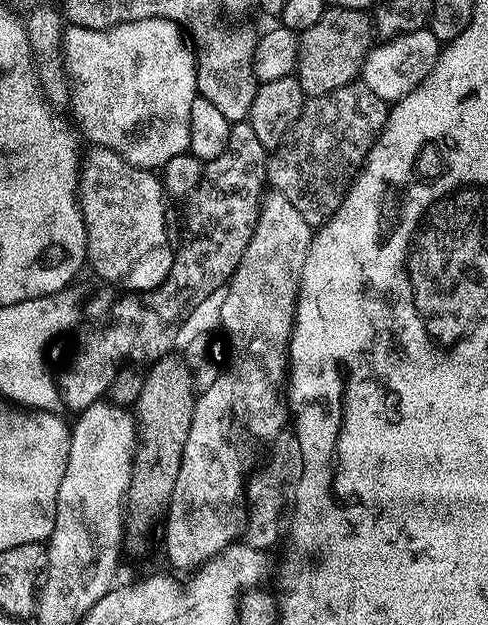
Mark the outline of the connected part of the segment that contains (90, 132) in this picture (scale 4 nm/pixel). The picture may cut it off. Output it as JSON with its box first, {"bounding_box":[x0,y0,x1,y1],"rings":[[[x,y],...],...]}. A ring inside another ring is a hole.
{"bounding_box":[63,18,197,172],"rings":[[[146,18],[107,31],[73,24],[66,29],[63,50],[72,84],[69,106],[75,109],[78,127],[86,141],[88,138],[96,147],[112,150],[129,164],[152,172],[166,166],[173,156],[188,153],[189,108],[193,108],[197,96],[195,56],[177,23],[164,18]]]}

